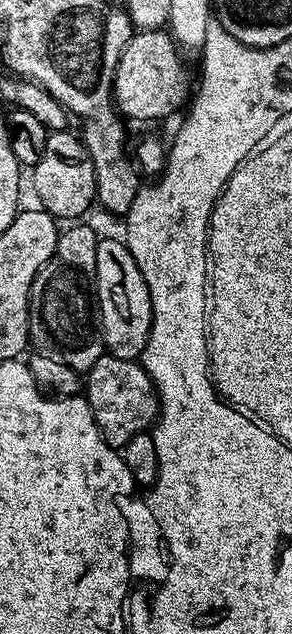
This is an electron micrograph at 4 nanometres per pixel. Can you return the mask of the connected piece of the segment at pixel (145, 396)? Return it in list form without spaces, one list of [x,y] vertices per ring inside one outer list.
[[[109,355],[96,359],[96,363],[84,377],[84,396],[96,419],[96,427],[100,431],[100,435],[116,450],[121,450],[122,446],[128,443],[128,439],[132,439],[132,435],[147,432],[157,422],[160,412],[154,380],[146,374],[146,368],[138,361],[125,361]]]

